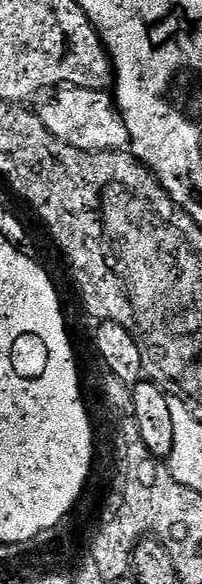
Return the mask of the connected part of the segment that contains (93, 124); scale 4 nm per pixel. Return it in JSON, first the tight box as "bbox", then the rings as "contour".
{"bbox":[38,85,129,153],"contour":[[[61,85],[45,94],[43,99],[44,104],[38,107],[38,114],[46,129],[62,142],[74,145],[74,149],[116,153],[119,147],[129,146],[128,130],[111,94],[91,91],[85,87]]]}

